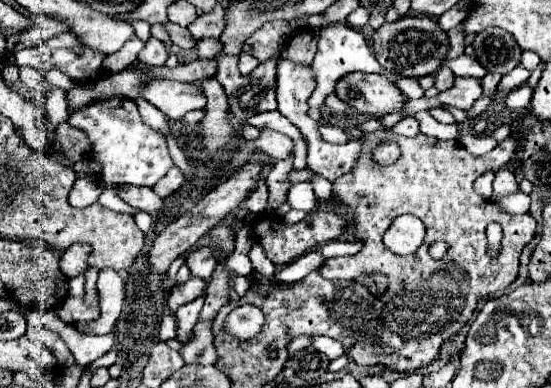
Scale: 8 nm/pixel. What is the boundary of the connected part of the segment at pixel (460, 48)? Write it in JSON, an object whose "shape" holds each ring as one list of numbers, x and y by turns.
{"shape":[[457,25,455,29,449,31,449,41,451,41,451,55,447,59,455,59,459,55,463,55,465,51,465,33,461,33,461,25]]}

